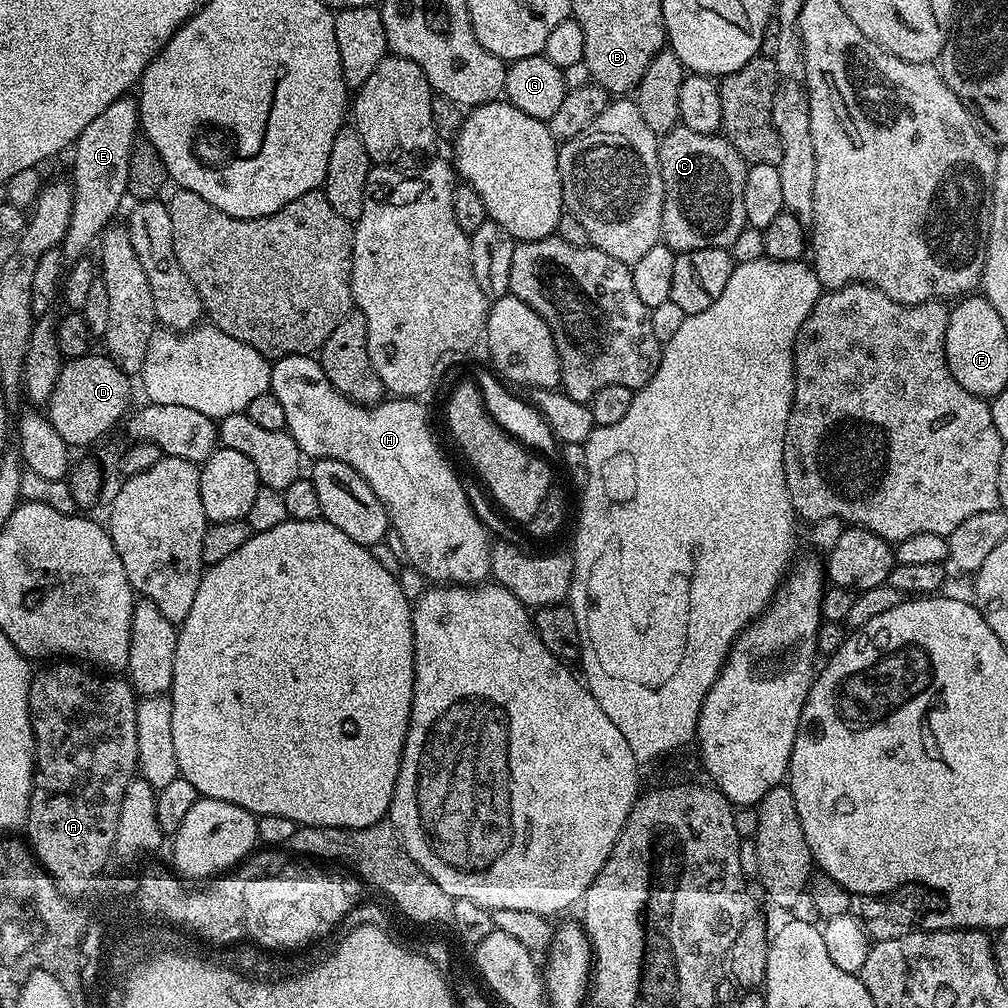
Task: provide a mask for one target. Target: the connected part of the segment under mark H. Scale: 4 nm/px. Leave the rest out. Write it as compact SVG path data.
M283 356L280 360L275 361L272 364L272 387L270 390L276 395L278 402L282 402L282 410L286 413L286 431L292 435L294 442L298 442L300 451L305 457L312 456L313 461L337 460L338 462L346 462L350 466L354 466L354 470L358 470L358 474L362 474L362 478L366 478L366 482L370 482L370 490L374 490L374 494L378 494L378 498L388 515L389 525L394 529L394 536L396 532L401 546L404 547L405 554L408 555L407 563L416 567L428 582L435 582L440 586L477 586L485 583L491 577L490 554L492 553L492 544L490 539L488 540L488 532L484 529L479 514L472 509L463 482L456 477L456 472L448 465L443 450L436 445L436 440L432 437L432 428L428 425L428 416L424 413L419 399L385 398L379 404L369 406L363 402L346 398L338 390L334 390L330 378L326 378L326 374L322 370L319 359L312 356Z

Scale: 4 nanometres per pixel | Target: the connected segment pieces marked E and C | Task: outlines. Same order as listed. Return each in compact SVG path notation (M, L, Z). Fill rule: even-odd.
M130 96L120 97L102 110L98 117L82 130L72 147L72 210L70 226L64 235L61 252L67 263L83 259L86 250L111 225L122 200L127 197L129 156L139 129L139 105Z
M677 126L673 132L667 132L665 136L659 137L658 162L664 183L664 205L660 227L663 243L677 254L707 248L731 249L734 238L742 234L748 223L746 202L742 202L742 194L746 190L749 165L744 163L738 150L734 150L734 146L729 140L725 140L723 135L698 134L698 130Z

